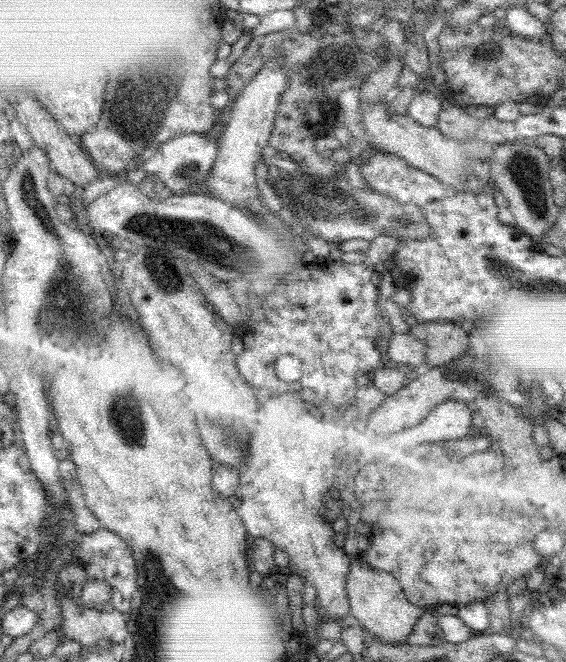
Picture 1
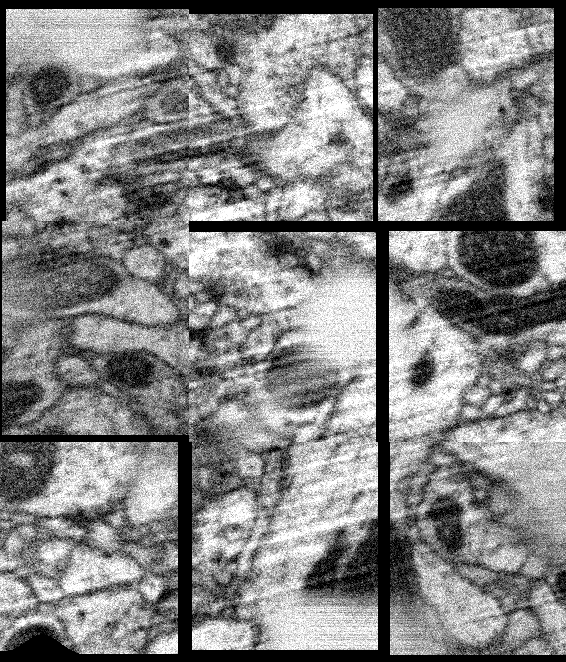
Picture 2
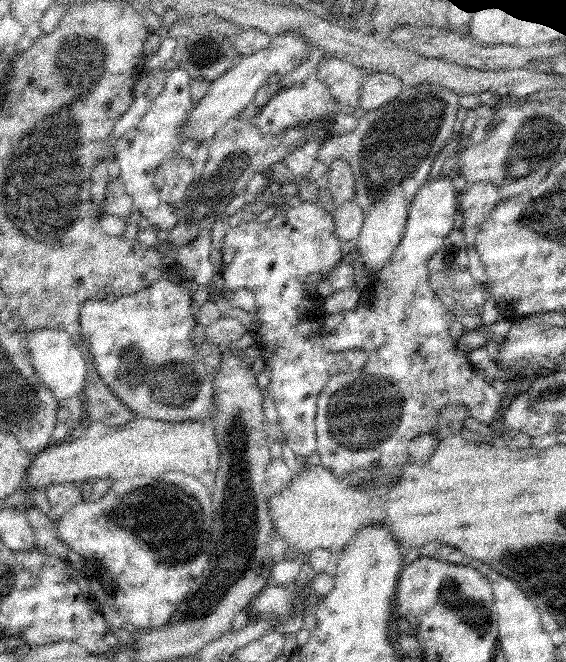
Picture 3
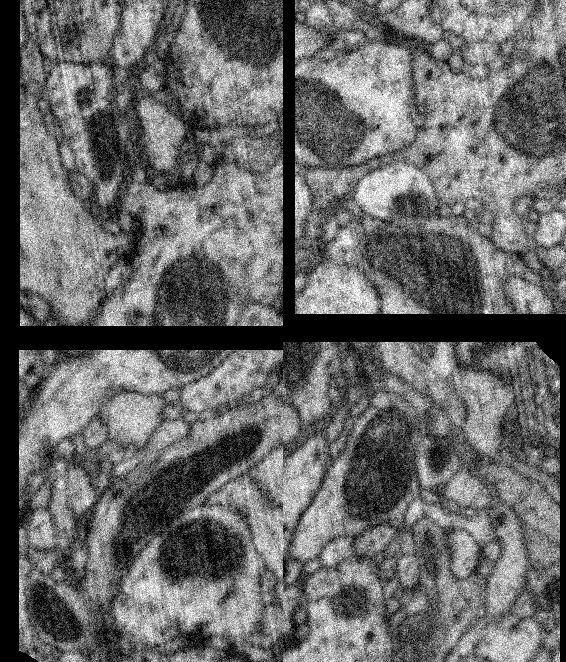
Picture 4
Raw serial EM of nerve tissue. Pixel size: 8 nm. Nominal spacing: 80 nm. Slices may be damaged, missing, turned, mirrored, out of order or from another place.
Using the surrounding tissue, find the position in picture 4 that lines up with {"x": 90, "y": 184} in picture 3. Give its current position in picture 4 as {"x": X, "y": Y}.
{"x": 522, "y": 65}

